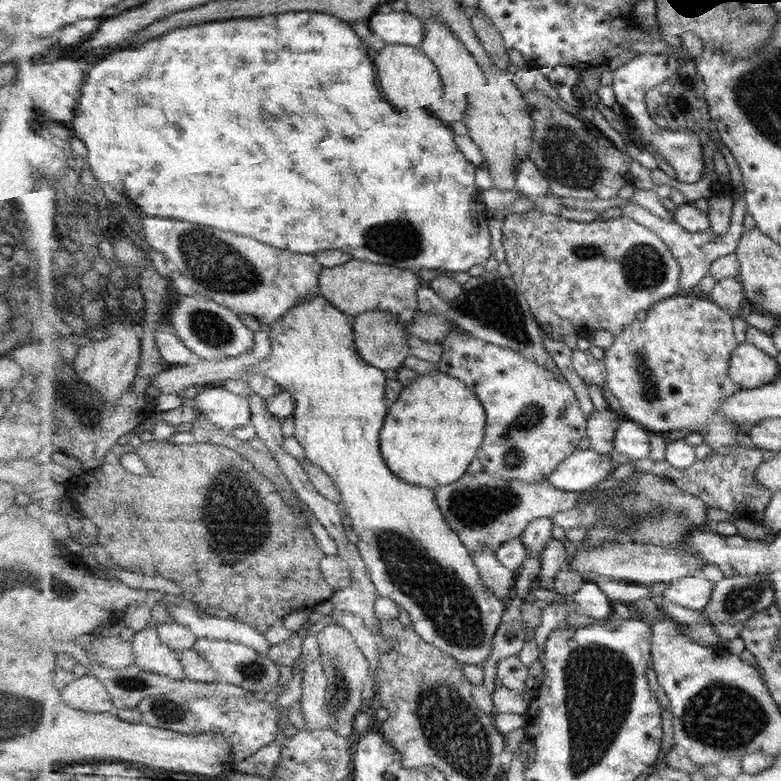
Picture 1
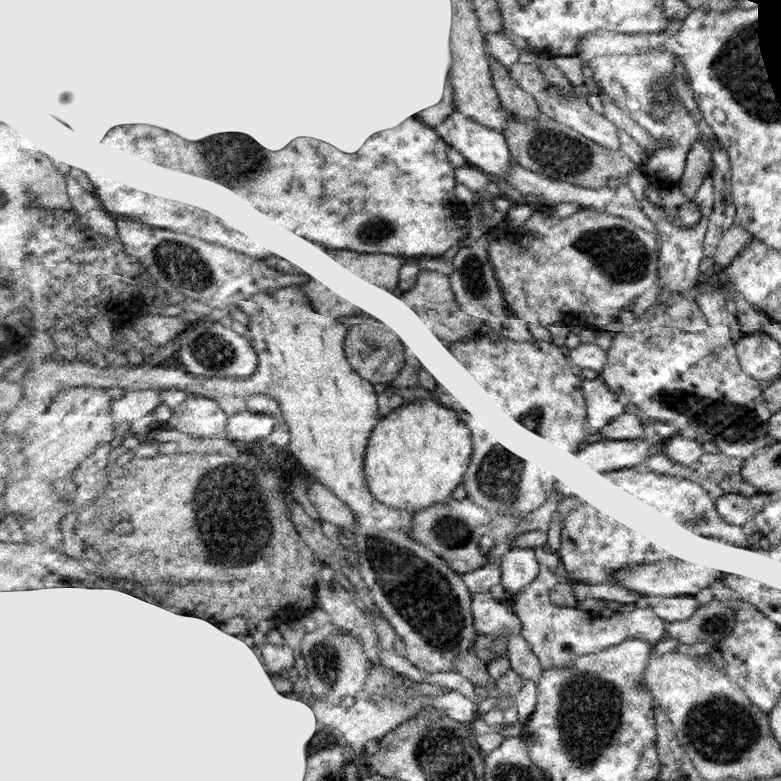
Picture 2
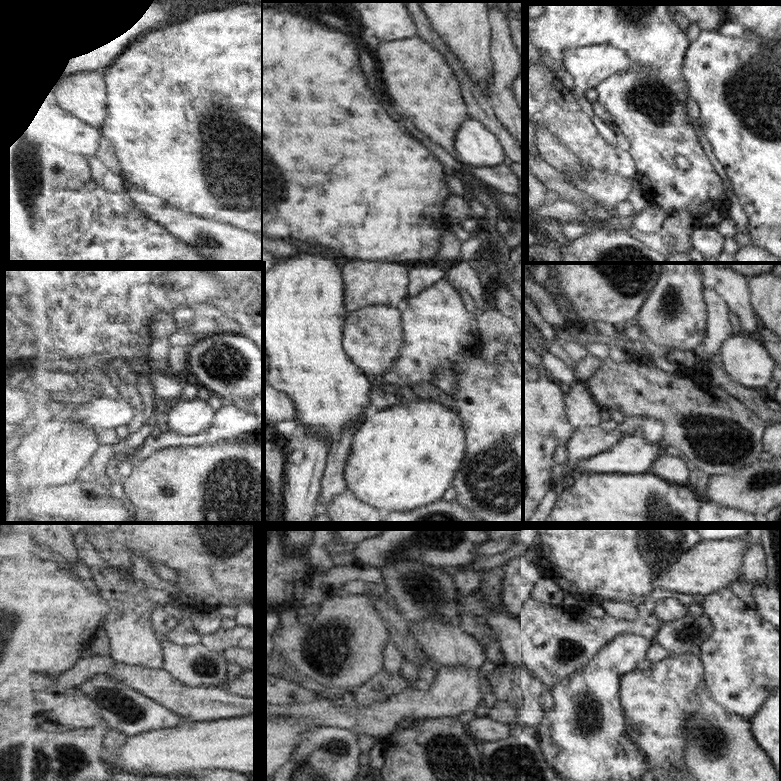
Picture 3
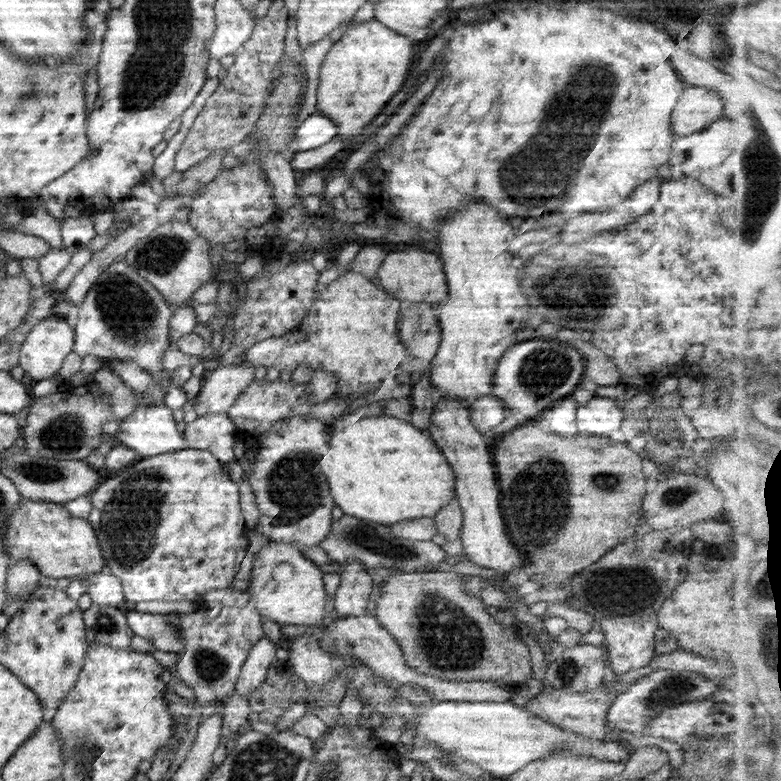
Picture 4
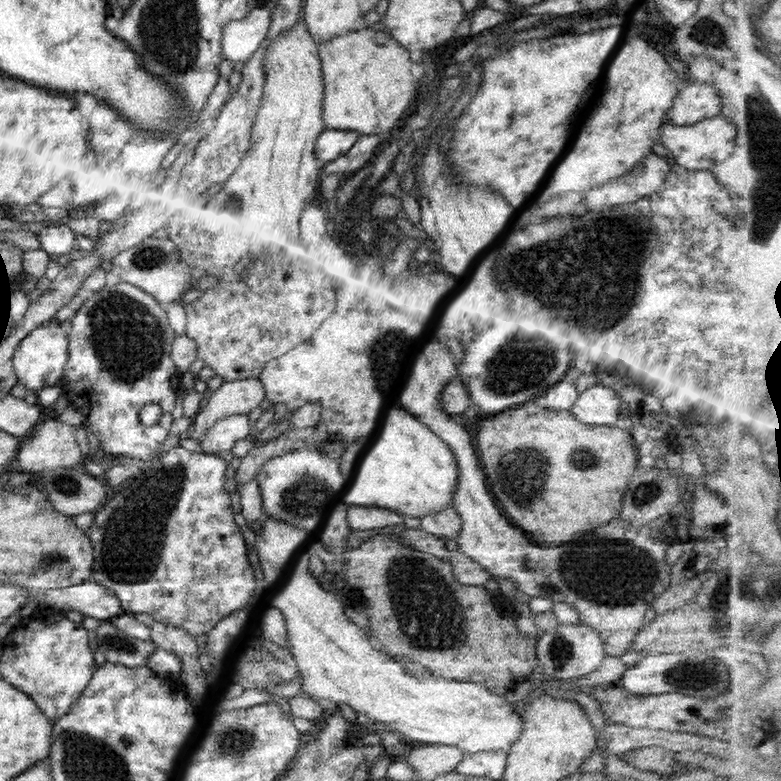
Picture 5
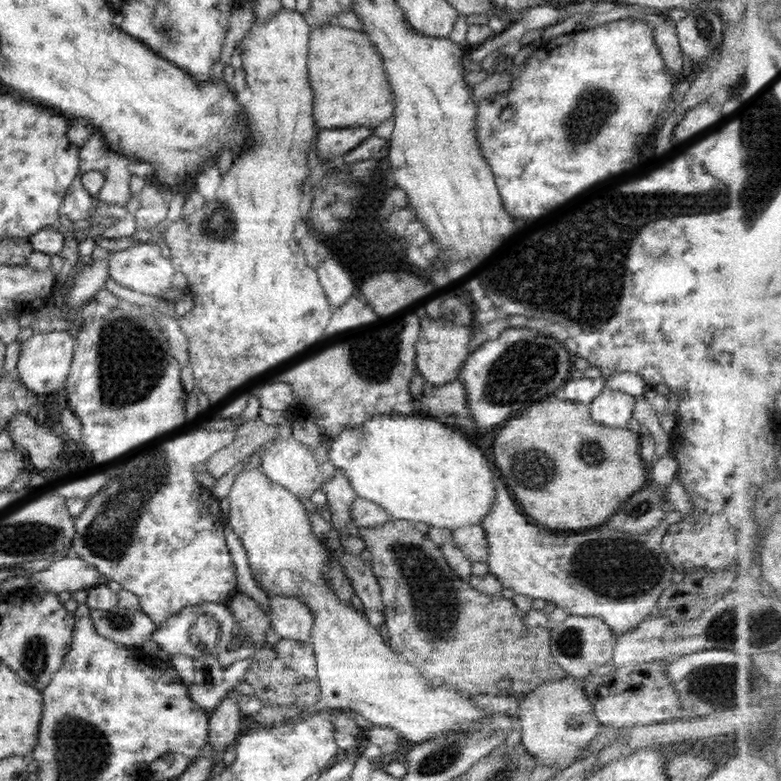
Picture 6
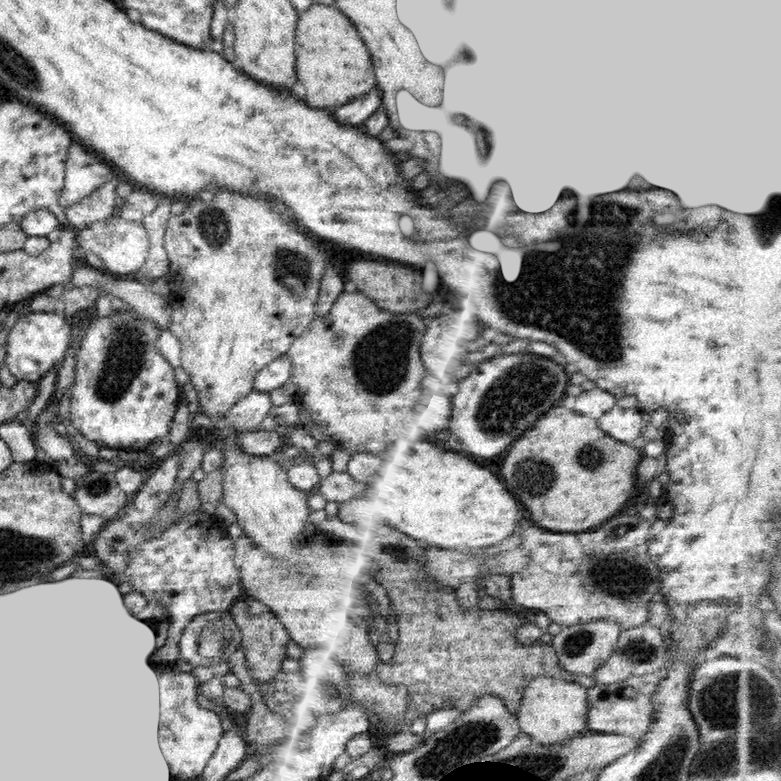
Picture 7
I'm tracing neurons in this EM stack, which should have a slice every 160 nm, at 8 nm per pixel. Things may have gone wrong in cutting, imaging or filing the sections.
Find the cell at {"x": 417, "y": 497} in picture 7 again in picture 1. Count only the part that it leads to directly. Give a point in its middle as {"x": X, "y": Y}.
{"x": 430, "y": 436}

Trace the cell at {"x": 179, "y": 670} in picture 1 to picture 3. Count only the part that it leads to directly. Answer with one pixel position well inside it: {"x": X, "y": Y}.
{"x": 134, "y": 642}

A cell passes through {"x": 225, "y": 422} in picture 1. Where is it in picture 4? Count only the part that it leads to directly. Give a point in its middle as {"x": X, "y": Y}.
{"x": 600, "y": 417}

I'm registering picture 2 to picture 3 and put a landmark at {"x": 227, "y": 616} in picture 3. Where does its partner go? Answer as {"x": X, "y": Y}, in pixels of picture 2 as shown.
{"x": 240, "y": 621}

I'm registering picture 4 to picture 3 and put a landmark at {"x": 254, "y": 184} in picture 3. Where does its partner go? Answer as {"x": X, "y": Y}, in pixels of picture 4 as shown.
{"x": 542, "y": 178}

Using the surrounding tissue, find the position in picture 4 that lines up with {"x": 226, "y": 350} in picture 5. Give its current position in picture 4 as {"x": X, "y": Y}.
{"x": 226, "y": 338}

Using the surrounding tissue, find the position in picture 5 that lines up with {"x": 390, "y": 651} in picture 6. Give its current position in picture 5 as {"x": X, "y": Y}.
{"x": 371, "y": 645}

